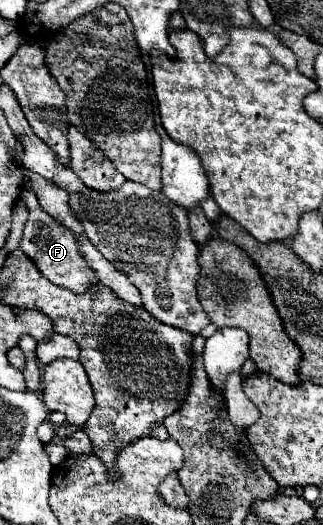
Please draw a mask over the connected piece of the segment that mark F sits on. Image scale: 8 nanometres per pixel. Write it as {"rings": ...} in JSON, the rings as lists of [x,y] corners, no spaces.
{"rings":[[[23,188],[20,200],[27,206],[29,215],[26,225],[24,225],[24,235],[20,239],[18,249],[32,259],[32,263],[38,267],[38,271],[54,285],[64,287],[72,293],[82,293],[88,291],[92,287],[92,283],[98,281],[96,273],[88,267],[88,263],[84,261],[82,253],[80,253],[80,243],[76,239],[76,235],[64,227],[60,221],[52,219],[45,211],[42,210],[37,197],[32,189]]]}

